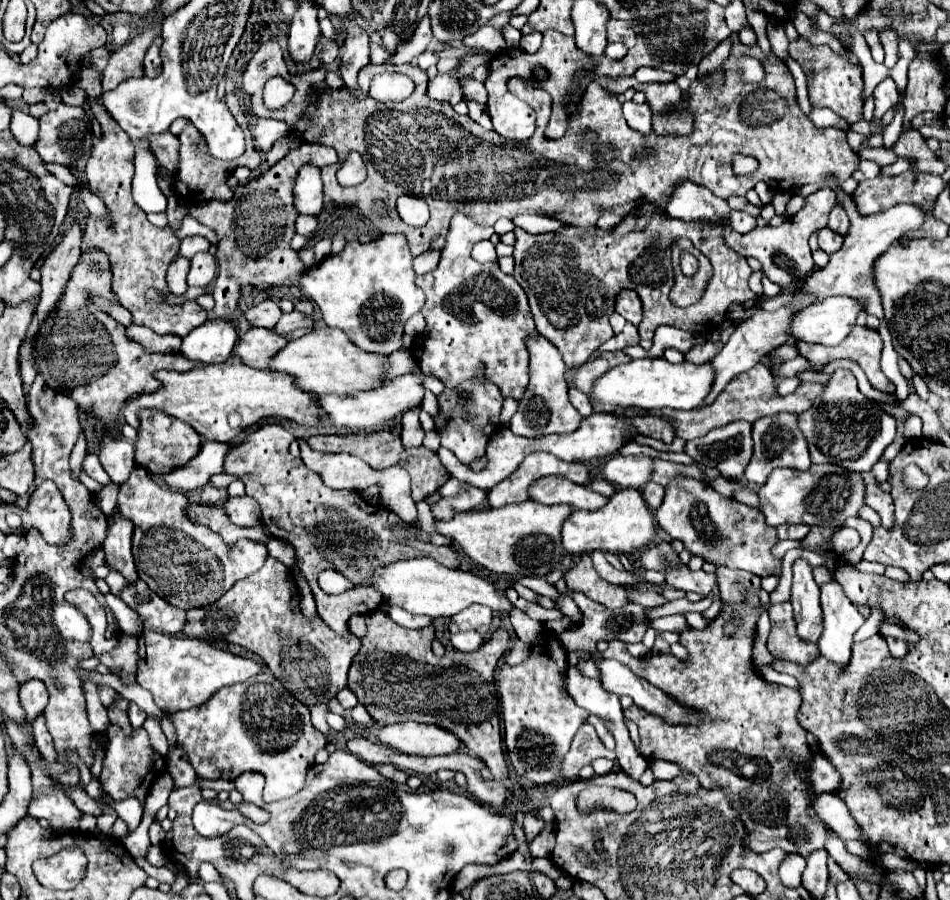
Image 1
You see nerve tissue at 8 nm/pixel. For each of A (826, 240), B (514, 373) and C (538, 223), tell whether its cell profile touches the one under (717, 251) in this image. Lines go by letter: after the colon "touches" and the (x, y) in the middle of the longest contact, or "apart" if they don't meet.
A: apart
B: touches (527, 301)
C: touches (540, 233)

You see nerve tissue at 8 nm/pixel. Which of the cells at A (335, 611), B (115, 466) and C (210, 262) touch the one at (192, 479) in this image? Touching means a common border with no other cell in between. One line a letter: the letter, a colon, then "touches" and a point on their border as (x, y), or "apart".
A: touches (227, 457)
B: apart
C: apart

